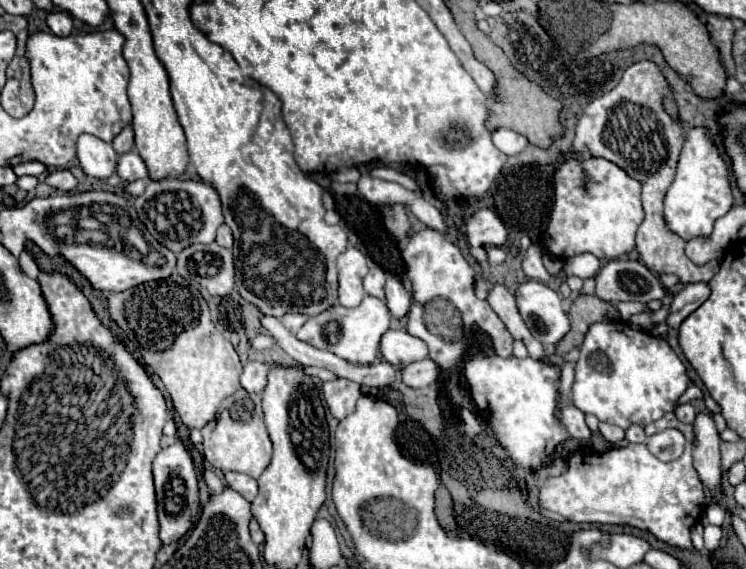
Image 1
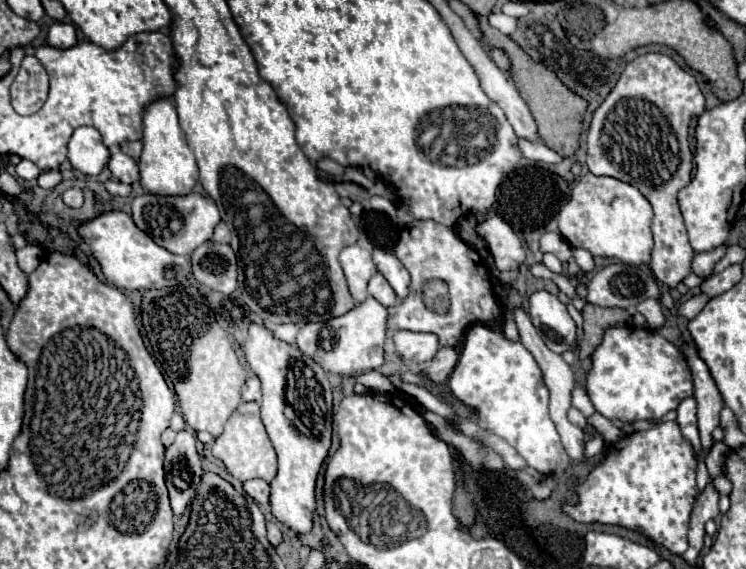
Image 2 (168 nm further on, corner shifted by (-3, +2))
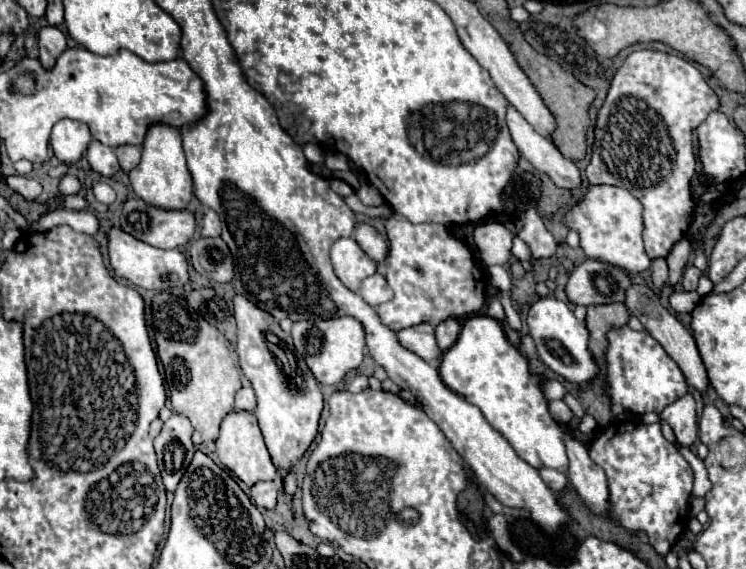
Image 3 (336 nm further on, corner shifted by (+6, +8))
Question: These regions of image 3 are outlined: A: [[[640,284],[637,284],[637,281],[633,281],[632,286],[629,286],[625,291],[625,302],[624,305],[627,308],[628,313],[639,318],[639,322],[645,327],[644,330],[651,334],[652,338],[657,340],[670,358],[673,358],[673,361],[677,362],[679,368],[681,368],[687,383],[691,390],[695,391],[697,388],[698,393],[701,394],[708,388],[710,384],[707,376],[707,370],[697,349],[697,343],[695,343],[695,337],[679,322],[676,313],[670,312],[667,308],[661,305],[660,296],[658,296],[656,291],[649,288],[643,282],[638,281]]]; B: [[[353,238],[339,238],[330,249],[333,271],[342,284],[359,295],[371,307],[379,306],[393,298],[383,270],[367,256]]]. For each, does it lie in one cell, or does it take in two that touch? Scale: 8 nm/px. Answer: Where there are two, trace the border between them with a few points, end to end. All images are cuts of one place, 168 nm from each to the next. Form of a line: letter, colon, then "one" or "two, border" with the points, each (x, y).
A: one
B: two, border (380, 269), (369, 275), (360, 284), (358, 290)

